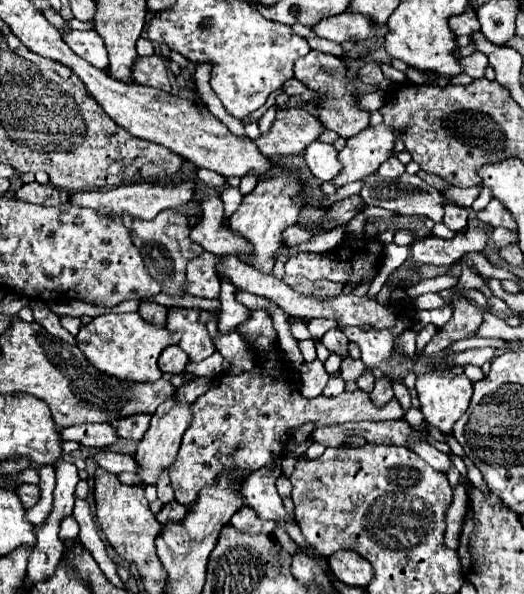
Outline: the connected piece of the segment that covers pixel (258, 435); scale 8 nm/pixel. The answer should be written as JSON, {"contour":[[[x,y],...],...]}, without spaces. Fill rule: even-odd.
{"contour":[[[251,310],[251,316],[247,322],[237,326],[239,334],[245,334],[247,338],[255,340],[257,336],[267,336],[271,340],[269,348],[261,350],[259,346],[255,346],[257,350],[257,366],[253,372],[243,372],[239,376],[227,376],[227,374],[219,374],[217,378],[213,378],[211,388],[197,398],[197,402],[193,404],[193,422],[187,428],[187,432],[183,435],[181,446],[175,462],[169,467],[168,472],[171,476],[171,486],[175,490],[175,500],[179,504],[191,506],[199,494],[199,490],[205,484],[211,484],[217,480],[219,474],[223,472],[231,472],[237,470],[239,476],[247,478],[251,472],[263,468],[269,460],[275,458],[283,458],[285,452],[285,444],[287,440],[293,436],[295,428],[305,424],[305,422],[313,422],[317,428],[319,426],[333,426],[333,424],[345,424],[351,420],[397,420],[403,416],[403,410],[397,402],[397,398],[392,398],[384,407],[379,408],[371,402],[369,394],[363,390],[355,390],[355,392],[343,392],[337,398],[325,398],[325,396],[317,396],[317,398],[303,398],[297,390],[297,384],[289,378],[285,380],[273,380],[273,372],[283,372],[283,354],[279,350],[277,344],[277,332],[273,330],[273,324],[267,316],[265,310]]]}

